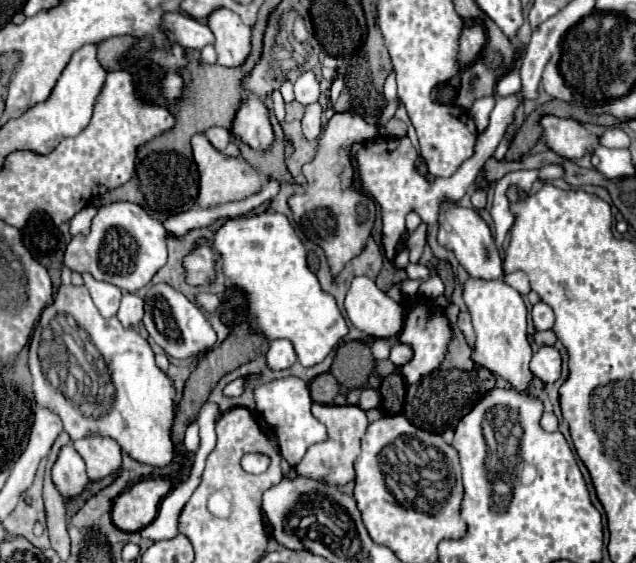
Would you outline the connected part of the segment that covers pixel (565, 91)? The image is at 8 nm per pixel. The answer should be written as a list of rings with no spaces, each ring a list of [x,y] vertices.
[[[550,61],[544,69],[544,75],[542,75],[542,89],[556,97],[556,99],[562,99],[562,101],[570,101],[574,97],[574,91],[564,83],[560,71],[558,71],[558,63],[556,61]]]

